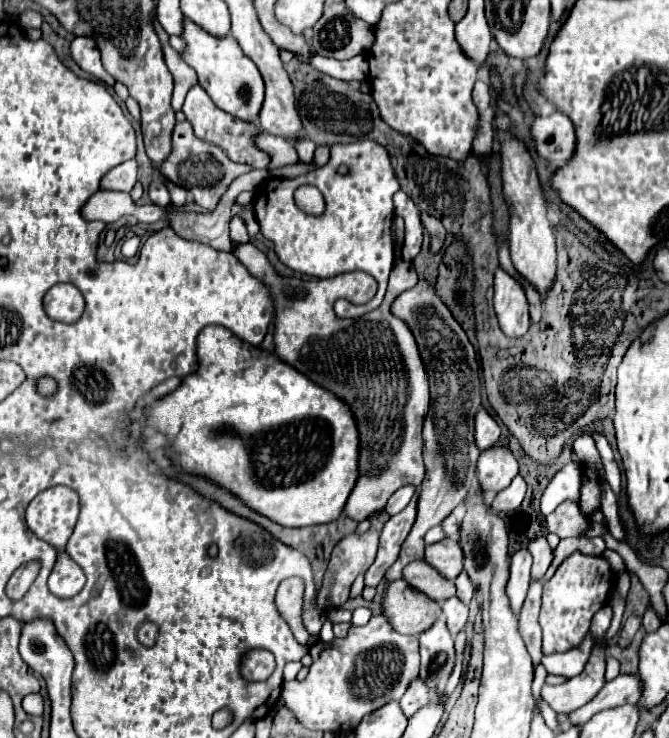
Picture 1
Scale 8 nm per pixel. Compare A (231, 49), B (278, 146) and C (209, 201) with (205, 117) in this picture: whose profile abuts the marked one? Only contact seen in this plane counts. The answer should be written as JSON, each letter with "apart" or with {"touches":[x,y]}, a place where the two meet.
{"A":{"touches":[222,108]},"B":{"touches":[262,148]},"C":{"touches":[216,145]}}

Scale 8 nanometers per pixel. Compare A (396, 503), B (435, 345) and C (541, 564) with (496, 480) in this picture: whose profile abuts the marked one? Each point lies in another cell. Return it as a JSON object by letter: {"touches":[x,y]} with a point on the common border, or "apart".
{"A":"apart","B":{"touches":[476,463]},"C":"apart"}

